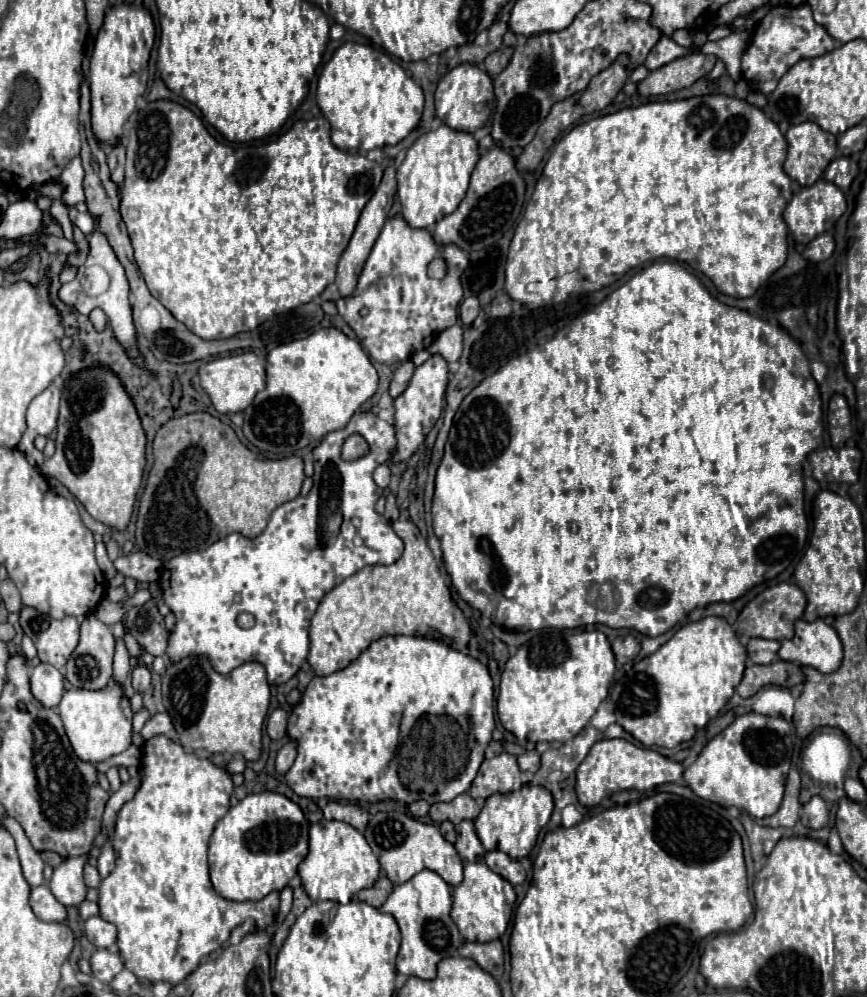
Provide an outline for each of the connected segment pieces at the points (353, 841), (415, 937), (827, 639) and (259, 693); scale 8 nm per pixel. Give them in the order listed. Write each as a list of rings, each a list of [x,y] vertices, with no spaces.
[[[319,821],[313,823],[309,829],[309,853],[303,859],[303,863],[299,865],[299,877],[303,881],[303,887],[307,891],[307,895],[313,901],[339,901],[339,903],[349,903],[351,897],[355,893],[359,893],[361,889],[373,887],[373,883],[379,877],[379,861],[375,857],[375,853],[371,851],[369,843],[365,841],[363,833],[359,833],[355,827],[351,827],[349,823],[343,821]]]
[[[423,869],[409,881],[395,885],[387,901],[381,905],[383,913],[395,917],[401,929],[401,949],[397,955],[397,971],[411,977],[433,979],[437,973],[437,963],[451,953],[457,953],[461,935],[457,925],[451,921],[451,889],[449,885],[431,869]]]
[[[823,619],[795,621],[793,639],[781,641],[779,659],[809,665],[821,673],[833,673],[839,669],[843,657],[839,635]]]
[[[189,655],[177,663],[167,663],[163,675],[163,705],[173,719],[177,733],[181,735],[179,743],[187,751],[207,751],[211,755],[243,753],[247,761],[257,761],[261,753],[261,729],[263,729],[265,715],[269,711],[269,701],[271,701],[271,691],[269,691],[265,667],[257,661],[247,661],[235,667],[231,673],[221,675],[211,667],[207,657]]]

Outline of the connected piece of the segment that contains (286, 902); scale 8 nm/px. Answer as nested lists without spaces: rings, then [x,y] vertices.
[[[287,886],[280,892],[279,914],[285,918],[290,912],[293,904],[293,890]]]

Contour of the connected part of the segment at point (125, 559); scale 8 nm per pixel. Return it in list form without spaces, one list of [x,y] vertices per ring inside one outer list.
[[[137,551],[137,553],[129,553],[129,555],[121,555],[115,559],[115,569],[119,573],[123,573],[125,577],[133,577],[137,581],[157,581],[159,571],[161,571],[161,561],[153,559],[151,555]]]

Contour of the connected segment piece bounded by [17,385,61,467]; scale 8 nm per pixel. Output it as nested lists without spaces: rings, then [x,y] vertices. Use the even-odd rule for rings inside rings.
[[[49,385],[39,397],[35,397],[27,409],[27,431],[23,433],[21,443],[17,445],[17,449],[21,453],[25,453],[27,461],[35,467],[39,467],[45,457],[41,451],[37,451],[33,447],[33,439],[37,435],[49,437],[53,433],[53,429],[57,427],[57,413],[59,413],[59,387]]]

